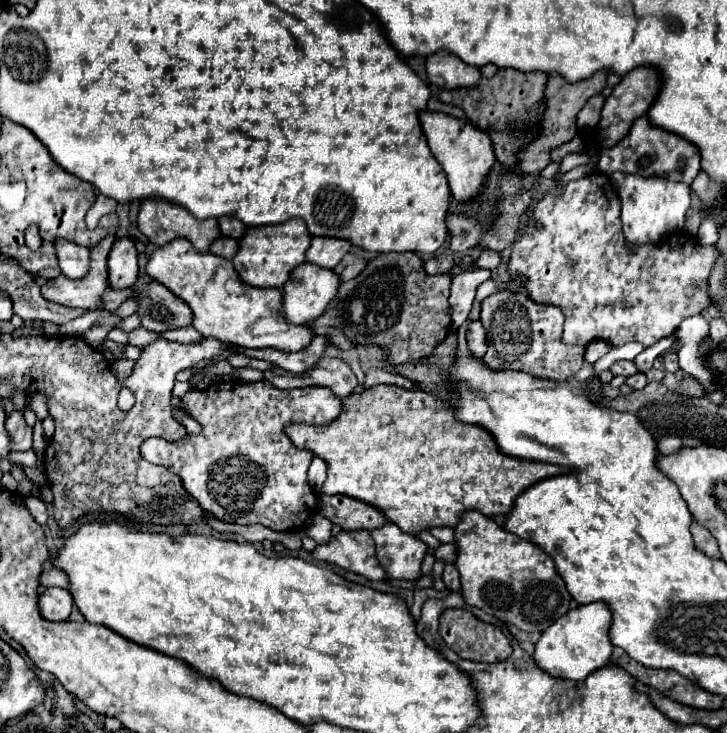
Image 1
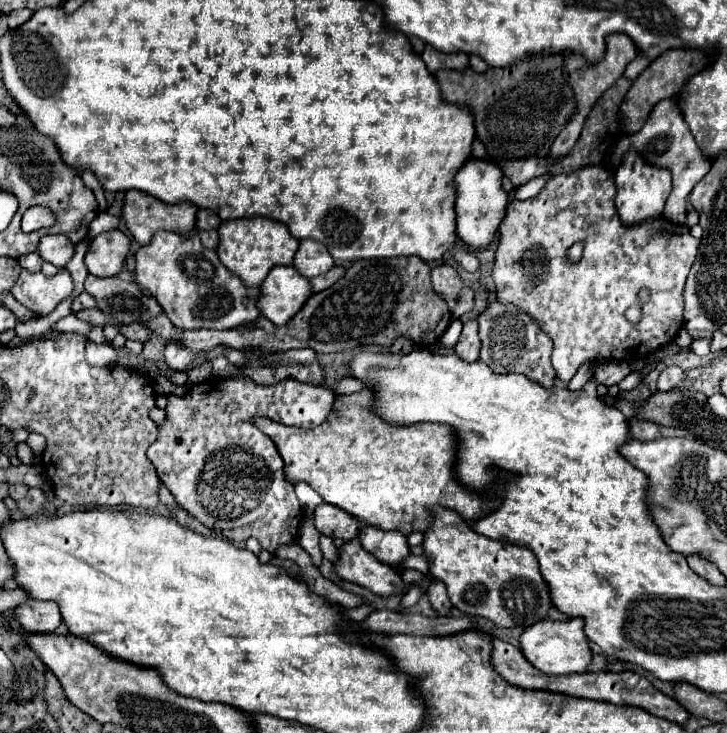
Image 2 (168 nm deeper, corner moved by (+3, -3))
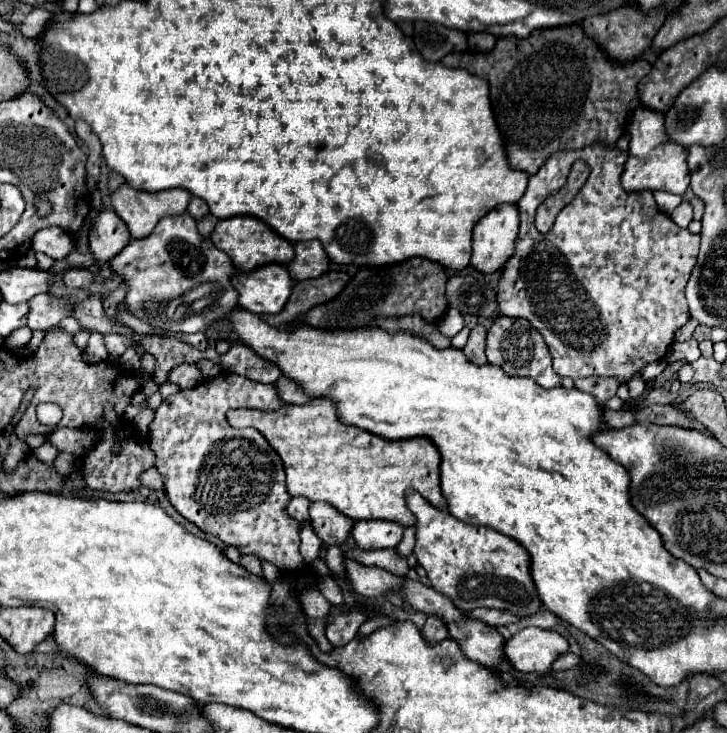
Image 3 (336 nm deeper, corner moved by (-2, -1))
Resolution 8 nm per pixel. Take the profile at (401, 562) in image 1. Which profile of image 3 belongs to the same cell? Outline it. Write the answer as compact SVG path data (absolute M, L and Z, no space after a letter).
M356 521L352 529L352 537L356 545L364 551L396 547L402 541L404 527L388 521Z

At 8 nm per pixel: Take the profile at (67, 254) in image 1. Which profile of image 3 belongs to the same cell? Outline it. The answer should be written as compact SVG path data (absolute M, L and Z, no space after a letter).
M50 227L50 229L38 231L32 237L32 249L42 251L52 259L64 259L74 249L74 245L66 231L58 229L58 227Z

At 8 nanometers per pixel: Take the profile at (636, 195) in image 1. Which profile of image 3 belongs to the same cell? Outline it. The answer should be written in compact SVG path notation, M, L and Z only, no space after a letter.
M638 107L632 113L632 121L628 127L628 133L630 133L628 161L621 175L621 184L626 193L666 191L674 195L684 195L690 183L686 151L680 145L670 145L666 141L666 133L662 133L662 117L664 115L658 115L646 107Z

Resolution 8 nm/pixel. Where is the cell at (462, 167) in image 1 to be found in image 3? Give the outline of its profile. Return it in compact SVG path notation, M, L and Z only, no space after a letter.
M500 203L490 209L474 225L472 237L472 261L476 271L492 273L514 253L514 241L518 235L518 207L514 203Z

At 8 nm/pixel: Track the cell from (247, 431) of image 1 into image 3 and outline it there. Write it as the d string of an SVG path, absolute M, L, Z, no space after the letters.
M220 373L216 375L214 379L206 379L202 381L200 385L192 387L192 389L182 389L178 391L176 395L170 395L168 399L162 401L162 405L156 409L156 417L154 421L150 423L150 447L152 451L156 453L156 469L158 473L162 475L162 481L164 481L164 489L166 489L166 495L170 499L170 503L176 507L176 511L186 517L188 521L192 521L194 525L198 525L204 533L210 533L210 535L216 535L222 543L226 545L238 545L242 549L244 555L258 555L260 559L276 565L280 571L296 571L296 569L302 569L304 565L304 559L300 555L300 525L296 519L292 519L288 513L286 513L286 505L288 501L292 499L290 493L286 491L286 481L284 481L284 465L280 461L280 455L276 455L276 451L270 447L270 443L266 441L266 437L256 431L256 429L234 429L230 427L228 419L226 419L226 413L230 409L262 409L262 411L270 411L270 409L280 409L284 407L284 401L280 399L280 393L276 389L276 385L264 385L264 383L256 383L256 381L250 381L248 377L242 377L242 375L236 375L236 373Z

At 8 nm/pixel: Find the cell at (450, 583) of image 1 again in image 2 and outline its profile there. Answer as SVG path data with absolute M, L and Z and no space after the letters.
M433 579L433 583L431 583L427 595L429 595L431 607L435 609L435 613L441 615L441 617L445 617L445 615L449 613L449 609L451 609L451 601L449 601L449 597L447 597L445 585L443 585L441 581L435 581L435 579Z

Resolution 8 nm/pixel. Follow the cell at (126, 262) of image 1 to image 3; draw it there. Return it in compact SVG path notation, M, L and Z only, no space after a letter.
M102 211L90 231L90 253L96 263L110 263L130 239L126 223L114 211Z

